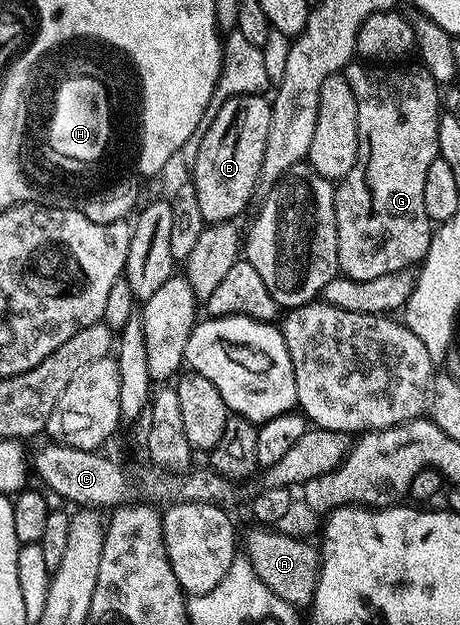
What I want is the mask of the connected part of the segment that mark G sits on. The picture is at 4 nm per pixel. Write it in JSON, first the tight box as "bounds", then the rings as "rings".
{"bounds":[334,63,440,281],"rings":[[[351,63],[344,70],[358,104],[358,158],[352,171],[337,182],[334,210],[338,228],[338,268],[357,281],[380,279],[382,275],[409,270],[426,258],[430,246],[432,222],[428,211],[424,211],[424,179],[428,167],[438,158],[440,86],[421,68],[398,68],[402,67]]]}

